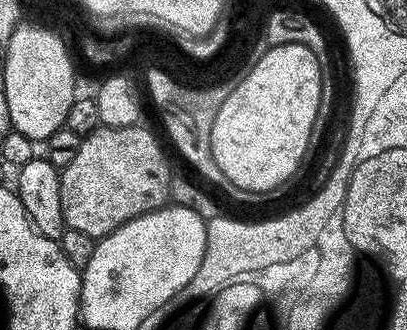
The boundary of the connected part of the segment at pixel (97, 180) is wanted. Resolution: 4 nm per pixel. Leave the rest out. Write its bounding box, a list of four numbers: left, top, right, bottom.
[60,126,173,239]

